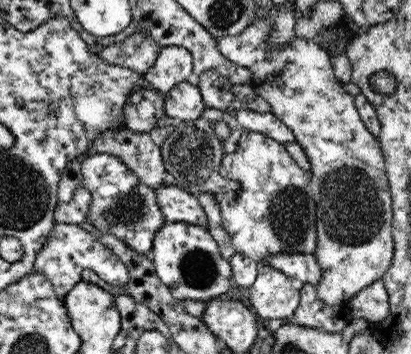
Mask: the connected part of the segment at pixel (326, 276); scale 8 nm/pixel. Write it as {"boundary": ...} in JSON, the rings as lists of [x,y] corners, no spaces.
{"boundary":[[[271,17],[256,19],[238,35],[216,39],[217,47],[220,54],[236,66],[252,70],[251,86],[254,92],[271,105],[273,114],[290,128],[295,141],[308,157],[311,171],[309,187],[317,207],[317,241],[313,254],[322,272],[316,285],[317,294],[328,305],[345,305],[361,289],[381,280],[393,260],[393,209],[384,154],[378,138],[366,129],[359,116],[354,96],[344,89],[343,83],[334,75],[328,52],[322,50],[314,39],[296,37],[286,48],[268,50],[272,26]]]}

